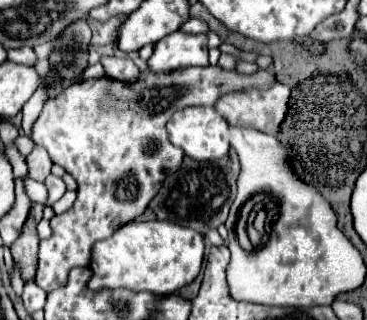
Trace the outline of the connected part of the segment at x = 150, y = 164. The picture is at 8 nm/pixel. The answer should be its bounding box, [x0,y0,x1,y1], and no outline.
[32,65,276,291]

